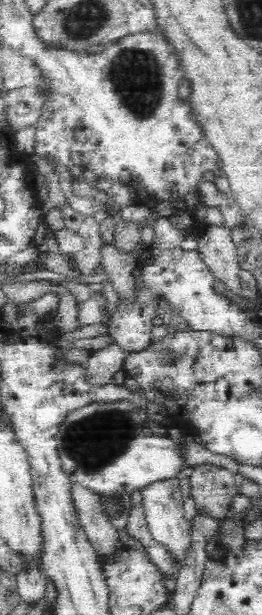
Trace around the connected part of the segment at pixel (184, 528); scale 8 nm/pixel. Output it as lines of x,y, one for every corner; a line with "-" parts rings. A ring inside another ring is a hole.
177,478
160,480
147,485
141,490
142,508
146,515
148,528
155,542
163,544
167,551
179,563
185,560
191,544
191,524
183,514
183,494

